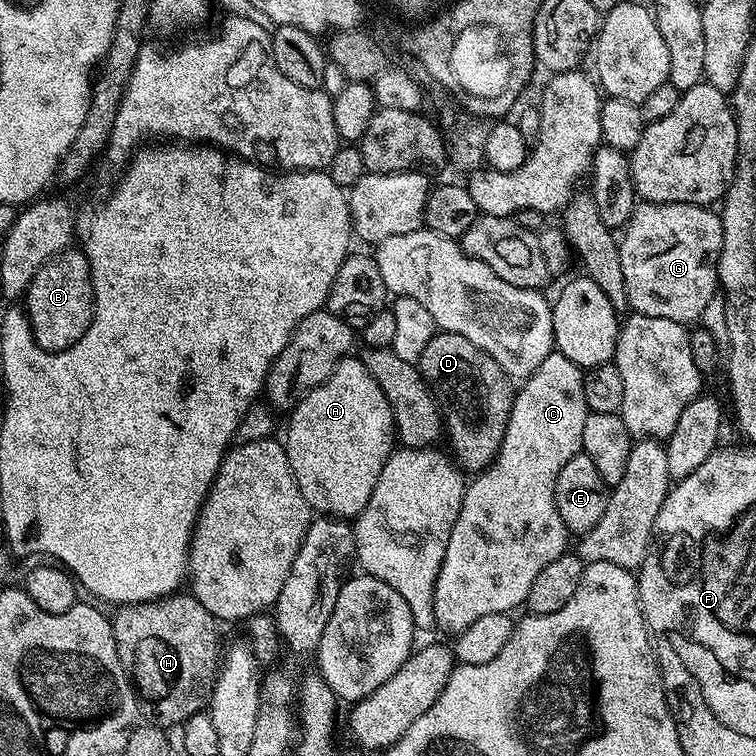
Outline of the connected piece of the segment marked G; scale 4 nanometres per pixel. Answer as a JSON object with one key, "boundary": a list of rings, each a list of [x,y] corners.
{"boundary":[[[647,202],[637,203],[636,209],[632,212],[632,217],[622,229],[618,245],[620,247],[622,273],[625,279],[625,290],[628,295],[628,308],[635,315],[649,316],[650,318],[670,318],[670,322],[691,325],[691,320],[696,320],[708,308],[708,303],[712,300],[712,295],[717,295],[718,281],[718,262],[720,261],[720,251],[722,250],[722,222],[719,215],[711,207],[703,204],[649,204]]]}

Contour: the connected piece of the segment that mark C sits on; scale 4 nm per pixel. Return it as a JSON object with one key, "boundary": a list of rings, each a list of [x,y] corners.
{"boundary":[[[553,350],[542,361],[542,366],[538,366],[538,370],[534,370],[534,374],[530,374],[513,395],[512,409],[510,410],[510,418],[506,422],[506,434],[502,438],[502,446],[491,466],[484,469],[483,472],[475,473],[467,481],[462,498],[462,510],[458,514],[458,522],[454,522],[454,530],[450,530],[450,542],[446,542],[446,558],[442,558],[442,570],[438,570],[438,582],[434,582],[434,618],[436,619],[436,628],[439,631],[455,634],[466,630],[466,626],[470,626],[470,622],[483,618],[486,614],[511,613],[512,608],[518,606],[520,608],[525,603],[534,578],[550,562],[564,554],[569,547],[567,544],[570,533],[567,526],[562,522],[562,514],[558,514],[558,506],[556,505],[556,483],[562,466],[566,466],[566,462],[570,462],[570,458],[581,455],[582,452],[582,426],[586,423],[589,413],[584,397],[584,373],[585,369],[578,367],[574,362],[570,362],[570,358],[566,358],[566,354]]]}

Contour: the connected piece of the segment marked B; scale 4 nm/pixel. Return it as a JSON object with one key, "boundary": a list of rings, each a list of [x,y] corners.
{"boundary":[[[67,248],[54,253],[35,272],[24,295],[24,308],[35,342],[47,352],[64,352],[77,344],[93,320],[92,271],[84,252]]]}

